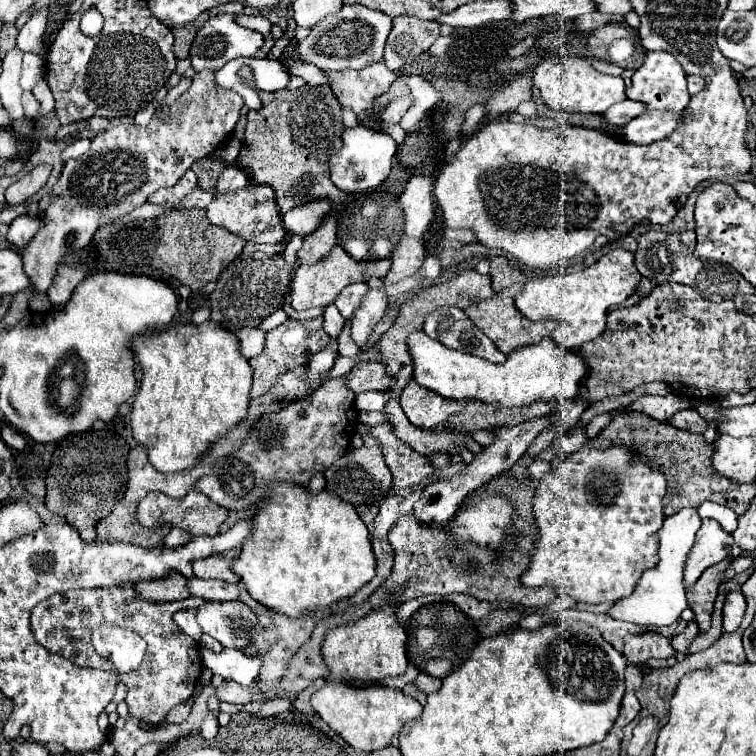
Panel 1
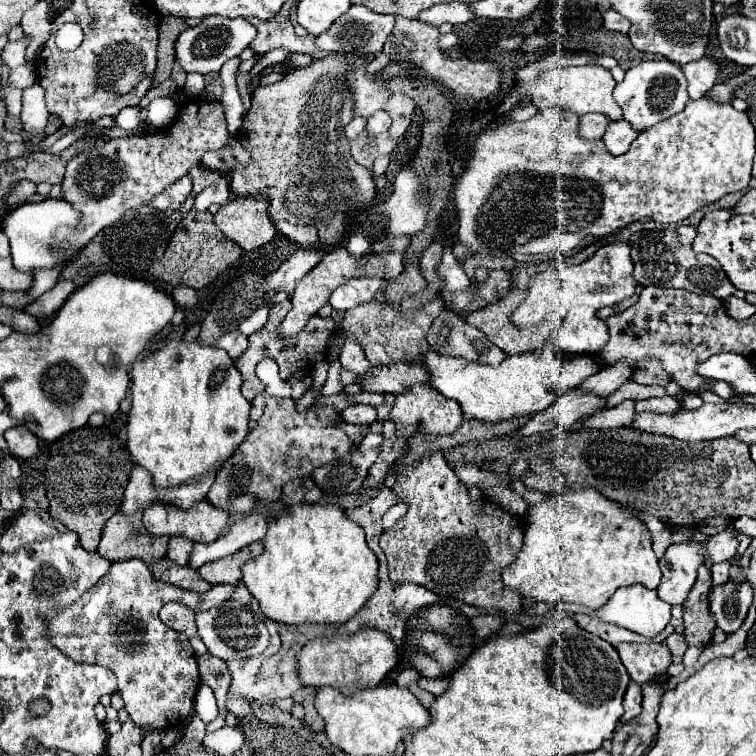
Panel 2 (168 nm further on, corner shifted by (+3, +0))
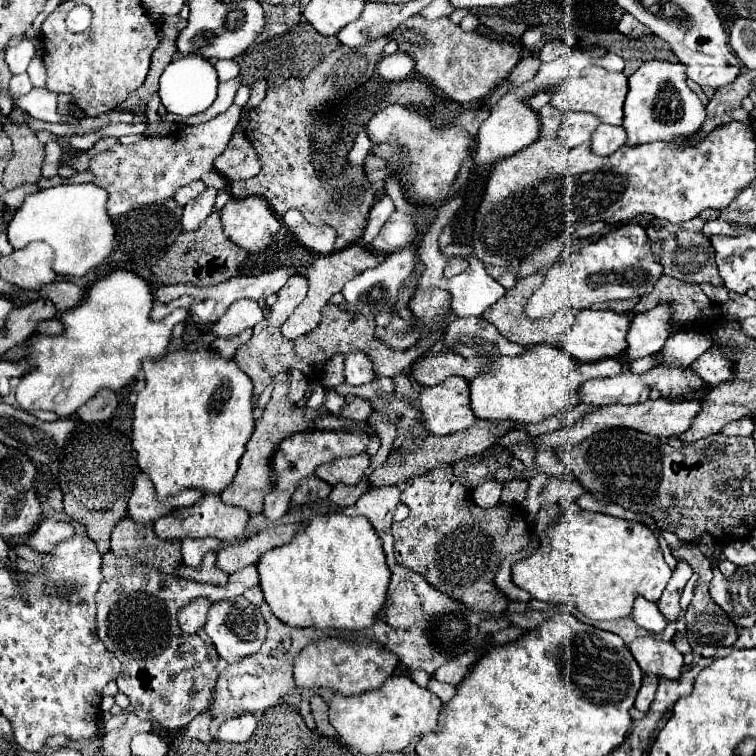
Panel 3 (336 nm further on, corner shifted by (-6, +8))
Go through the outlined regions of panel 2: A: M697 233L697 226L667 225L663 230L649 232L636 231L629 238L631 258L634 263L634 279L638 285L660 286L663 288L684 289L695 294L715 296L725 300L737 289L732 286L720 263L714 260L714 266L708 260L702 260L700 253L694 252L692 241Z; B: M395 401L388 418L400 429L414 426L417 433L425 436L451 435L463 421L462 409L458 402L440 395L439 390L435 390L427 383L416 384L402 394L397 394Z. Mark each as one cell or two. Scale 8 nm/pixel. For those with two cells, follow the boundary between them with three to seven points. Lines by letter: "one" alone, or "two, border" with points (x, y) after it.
A: one
B: one

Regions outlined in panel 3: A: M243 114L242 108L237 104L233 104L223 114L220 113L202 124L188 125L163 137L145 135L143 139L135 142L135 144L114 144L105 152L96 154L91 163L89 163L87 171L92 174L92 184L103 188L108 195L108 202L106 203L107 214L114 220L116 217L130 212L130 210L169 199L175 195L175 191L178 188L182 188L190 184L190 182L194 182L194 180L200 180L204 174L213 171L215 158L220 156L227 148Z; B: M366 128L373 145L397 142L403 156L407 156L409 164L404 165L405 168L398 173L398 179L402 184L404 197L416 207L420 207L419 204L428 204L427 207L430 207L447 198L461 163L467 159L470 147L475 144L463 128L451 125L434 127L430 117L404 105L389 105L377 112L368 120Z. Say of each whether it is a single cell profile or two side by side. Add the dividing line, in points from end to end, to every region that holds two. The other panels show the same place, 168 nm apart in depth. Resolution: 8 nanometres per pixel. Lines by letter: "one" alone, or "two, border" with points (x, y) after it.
A: one
B: one

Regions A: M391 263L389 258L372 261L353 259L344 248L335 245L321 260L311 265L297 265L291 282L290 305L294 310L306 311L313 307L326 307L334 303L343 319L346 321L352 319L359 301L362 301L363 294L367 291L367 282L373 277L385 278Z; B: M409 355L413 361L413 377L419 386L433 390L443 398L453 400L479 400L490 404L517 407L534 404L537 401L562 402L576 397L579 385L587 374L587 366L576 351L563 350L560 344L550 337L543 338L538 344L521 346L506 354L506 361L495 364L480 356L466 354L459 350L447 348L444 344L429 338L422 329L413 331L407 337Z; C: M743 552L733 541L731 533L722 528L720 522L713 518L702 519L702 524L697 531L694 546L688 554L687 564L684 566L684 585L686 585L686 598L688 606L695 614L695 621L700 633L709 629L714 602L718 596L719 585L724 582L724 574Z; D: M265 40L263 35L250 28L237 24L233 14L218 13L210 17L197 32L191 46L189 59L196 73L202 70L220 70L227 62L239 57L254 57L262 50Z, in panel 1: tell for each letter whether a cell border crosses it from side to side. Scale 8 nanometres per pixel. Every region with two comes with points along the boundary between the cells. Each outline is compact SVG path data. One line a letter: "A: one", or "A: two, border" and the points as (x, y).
A: two, border (366, 283), (357, 281), (347, 284), (334, 298), (334, 302)
B: one
C: two, border (734, 558), (727, 557), (714, 563), (692, 584), (686, 586)
D: one

